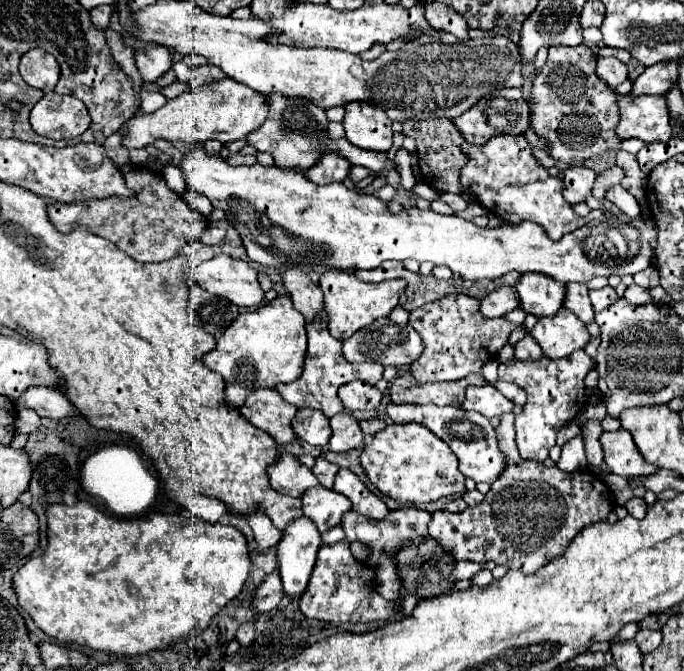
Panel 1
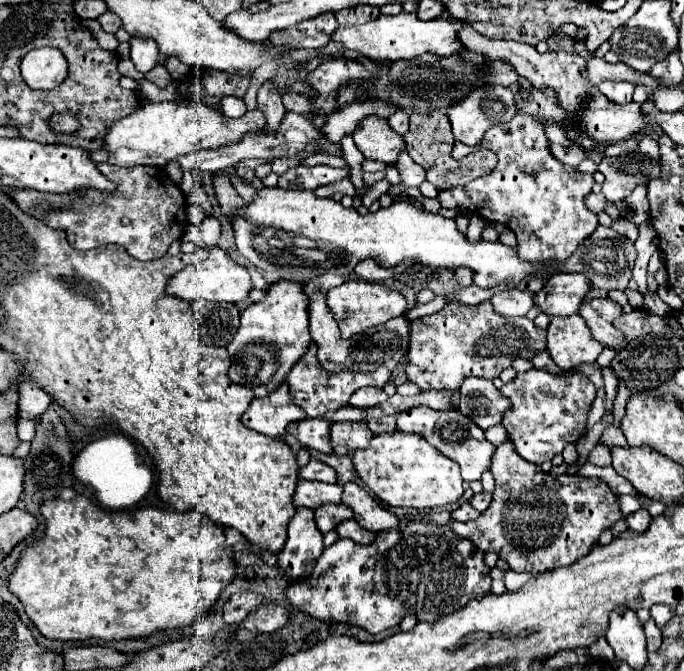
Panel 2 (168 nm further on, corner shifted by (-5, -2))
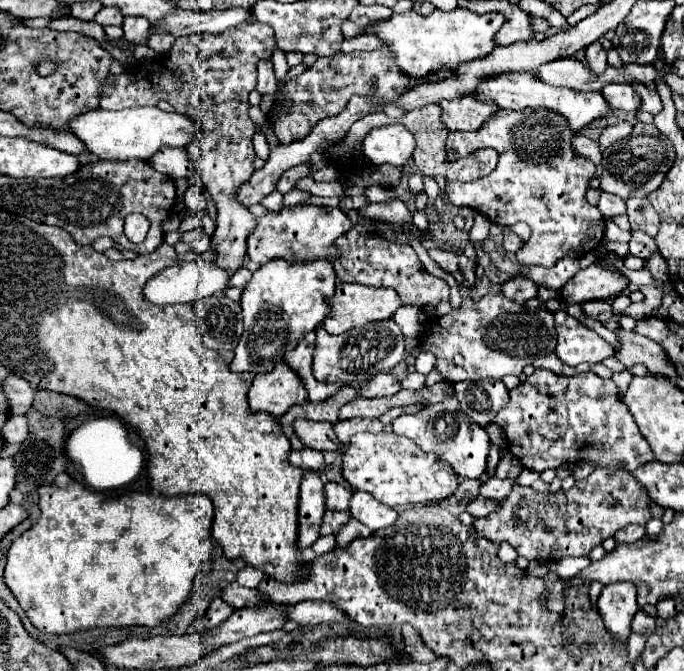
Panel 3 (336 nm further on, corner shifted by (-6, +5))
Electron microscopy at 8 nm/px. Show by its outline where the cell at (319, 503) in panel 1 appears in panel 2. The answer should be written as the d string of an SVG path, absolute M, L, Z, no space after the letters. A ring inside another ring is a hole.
M322 504L322 508L316 508L314 514L316 514L316 526L322 534L334 530L342 520L352 518L350 508L346 508L344 504Z

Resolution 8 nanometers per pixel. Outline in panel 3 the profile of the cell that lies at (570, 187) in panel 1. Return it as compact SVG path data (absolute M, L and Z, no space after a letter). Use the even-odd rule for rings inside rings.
M601 193L597 207L605 217L613 217L613 215L619 215L619 213L627 211L625 201L621 197L615 197L615 195L609 195L609 193Z

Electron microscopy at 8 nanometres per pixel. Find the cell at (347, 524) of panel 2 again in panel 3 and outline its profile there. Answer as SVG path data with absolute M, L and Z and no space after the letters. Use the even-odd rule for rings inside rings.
M349 519L349 523L343 525L343 529L335 537L337 537L337 545L349 545L353 539L369 537L369 535L371 535L371 529L367 529L363 523L355 519Z

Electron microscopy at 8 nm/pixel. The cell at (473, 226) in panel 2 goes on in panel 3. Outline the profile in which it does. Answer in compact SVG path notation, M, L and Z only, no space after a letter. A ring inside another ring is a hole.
M459 255L459 267L463 275L461 307L453 309L447 315L441 315L437 321L429 323L425 335L419 337L419 351L429 351L437 357L435 369L445 381L479 381L485 377L501 379L505 375L521 375L523 367L533 363L535 357L555 351L557 333L553 315L545 309L529 309L517 305L503 295L485 295L479 301L471 297L471 287L475 281L475 259Z

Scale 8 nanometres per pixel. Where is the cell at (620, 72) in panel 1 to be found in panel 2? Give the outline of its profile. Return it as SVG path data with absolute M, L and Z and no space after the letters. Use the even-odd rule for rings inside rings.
M602 82L598 86L598 90L614 104L630 104L632 102L632 94L634 94L634 86L632 84L610 84L610 82Z

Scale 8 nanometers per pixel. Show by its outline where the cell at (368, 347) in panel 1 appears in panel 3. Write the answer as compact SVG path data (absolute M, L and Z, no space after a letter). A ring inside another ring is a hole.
M393 319L373 321L371 325L347 331L343 335L331 335L323 329L323 325L317 325L315 333L317 343L313 353L313 375L321 383L341 381L345 385L359 387L373 375L393 369L405 357L405 337Z

